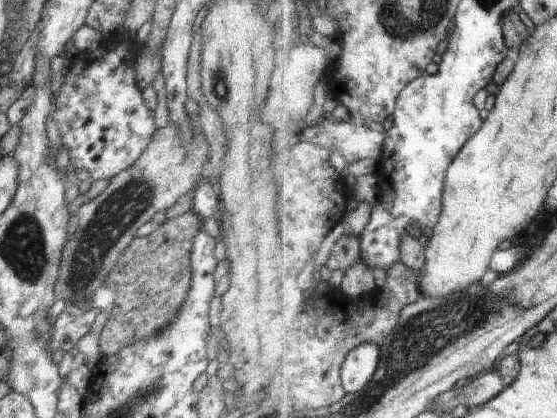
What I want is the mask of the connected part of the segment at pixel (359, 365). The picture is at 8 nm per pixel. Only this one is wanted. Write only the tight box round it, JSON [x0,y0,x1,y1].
[342,343,382,394]

